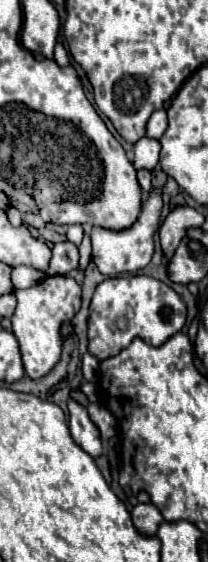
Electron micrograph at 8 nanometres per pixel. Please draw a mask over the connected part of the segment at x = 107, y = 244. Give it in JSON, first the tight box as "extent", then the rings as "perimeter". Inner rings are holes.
{"extent":[92,194,162,276],"perimeter":[[[150,194],[150,198],[144,200],[142,216],[136,220],[136,224],[132,228],[120,230],[120,232],[106,232],[104,228],[92,228],[92,260],[106,276],[134,272],[134,270],[144,268],[150,262],[152,248],[154,248],[152,234],[154,234],[154,228],[158,228],[160,208],[162,208],[160,196]]]}

